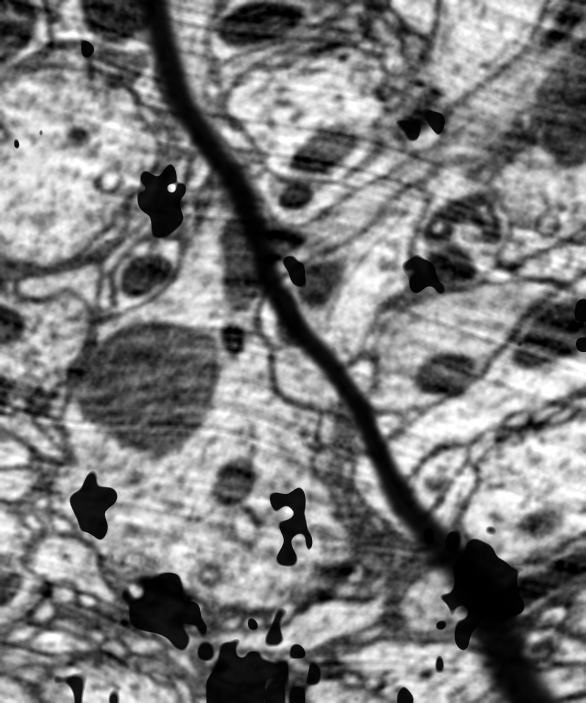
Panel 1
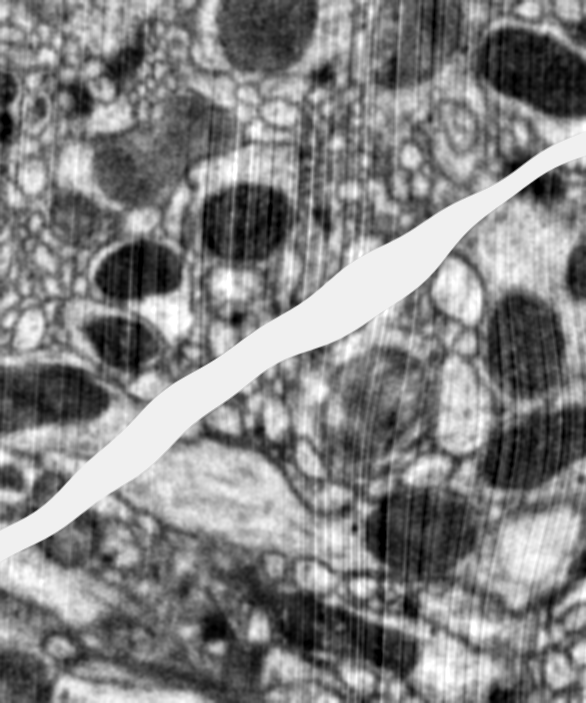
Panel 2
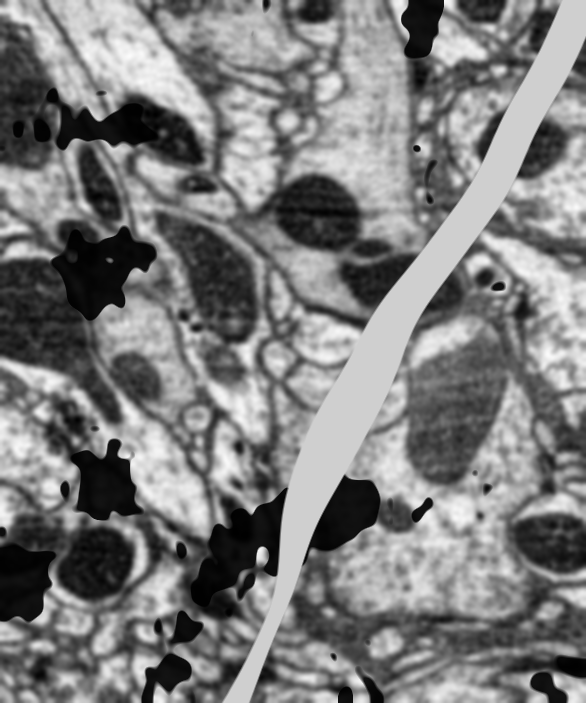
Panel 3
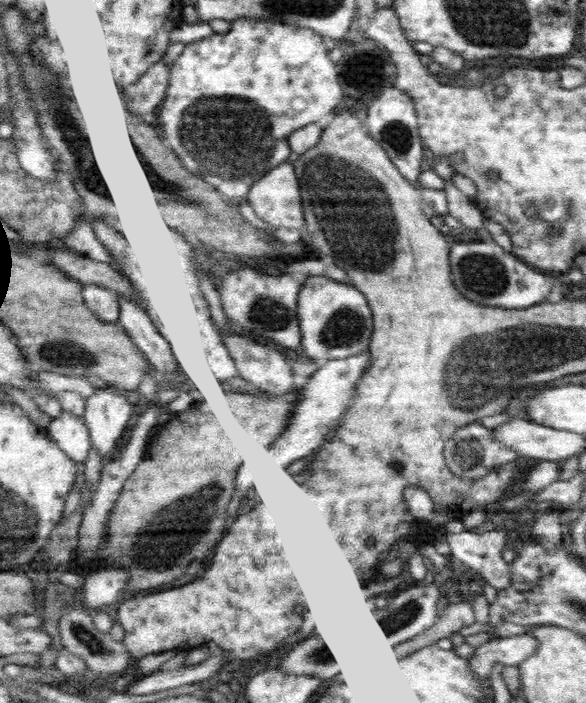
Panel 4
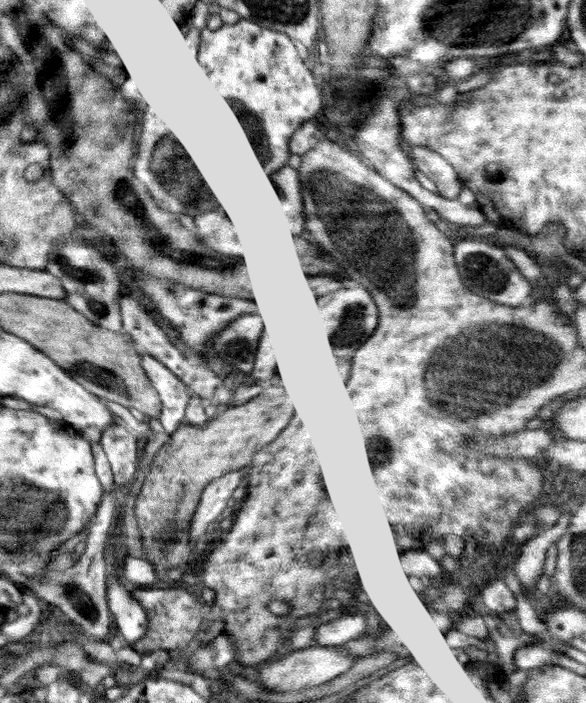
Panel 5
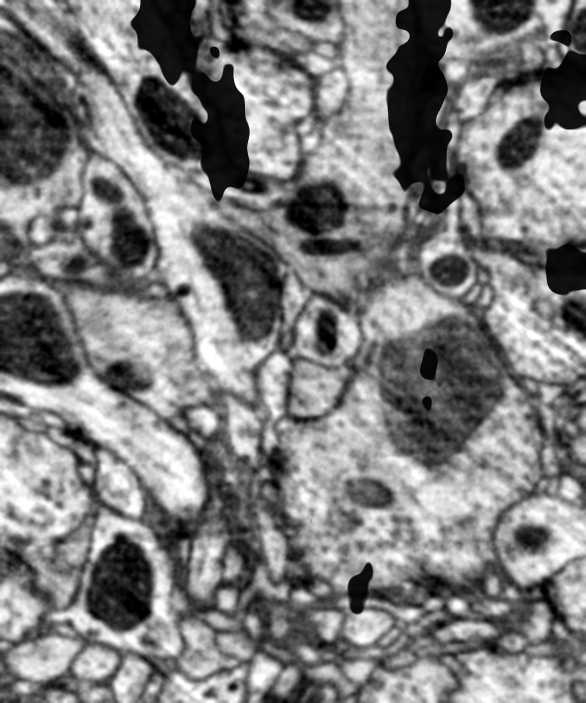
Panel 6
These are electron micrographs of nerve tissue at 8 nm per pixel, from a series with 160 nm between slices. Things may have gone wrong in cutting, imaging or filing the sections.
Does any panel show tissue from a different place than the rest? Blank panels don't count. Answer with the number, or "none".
2

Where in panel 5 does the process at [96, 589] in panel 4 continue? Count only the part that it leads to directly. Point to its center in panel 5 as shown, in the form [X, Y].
[139, 571]

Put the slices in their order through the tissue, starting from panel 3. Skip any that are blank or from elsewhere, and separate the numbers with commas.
3, 6, 1, 5, 4

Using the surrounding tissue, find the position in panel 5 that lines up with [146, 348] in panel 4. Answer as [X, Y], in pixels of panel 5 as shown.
[142, 368]

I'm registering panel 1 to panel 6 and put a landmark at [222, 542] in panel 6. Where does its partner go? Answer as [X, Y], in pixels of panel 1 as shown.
[391, 521]

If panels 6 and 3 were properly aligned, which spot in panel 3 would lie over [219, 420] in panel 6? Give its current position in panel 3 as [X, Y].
[200, 416]

